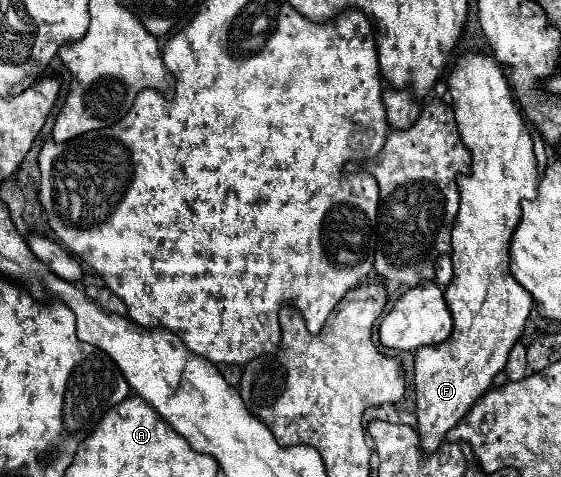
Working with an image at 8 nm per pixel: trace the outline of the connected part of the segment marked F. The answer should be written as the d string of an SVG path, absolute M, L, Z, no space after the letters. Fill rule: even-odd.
M466 54L458 60L456 68L452 70L450 78L448 78L448 90L454 98L454 114L456 114L456 124L458 124L458 132L460 132L460 138L462 138L462 144L468 146L468 150L472 152L472 174L470 176L460 176L456 178L458 182L458 190L460 190L460 210L458 210L458 216L454 220L454 228L452 228L452 264L454 264L454 278L452 282L448 284L446 292L444 292L444 300L446 300L446 306L452 314L452 322L454 322L454 330L450 334L450 338L446 342L442 342L440 346L422 346L414 352L414 382L416 382L416 418L418 418L418 436L420 436L420 446L422 446L422 452L428 456L428 454L434 454L444 438L444 434L454 428L460 418L472 408L472 404L490 388L494 376L506 366L506 360L508 360L508 354L514 346L514 342L522 336L522 330L524 330L524 322L532 310L532 296L526 288L522 288L510 274L508 270L508 260L510 260L510 240L512 240L512 234L522 218L522 210L520 210L520 200L534 200L536 194L538 194L538 182L540 182L540 174L536 170L536 158L534 158L534 150L532 150L532 138L528 134L528 128L520 116L520 108L518 104L514 104L510 92L512 92L512 86L508 84L508 80L504 78L504 74L500 74L500 64L494 60L494 58L488 58L488 56L482 56L482 54Z

